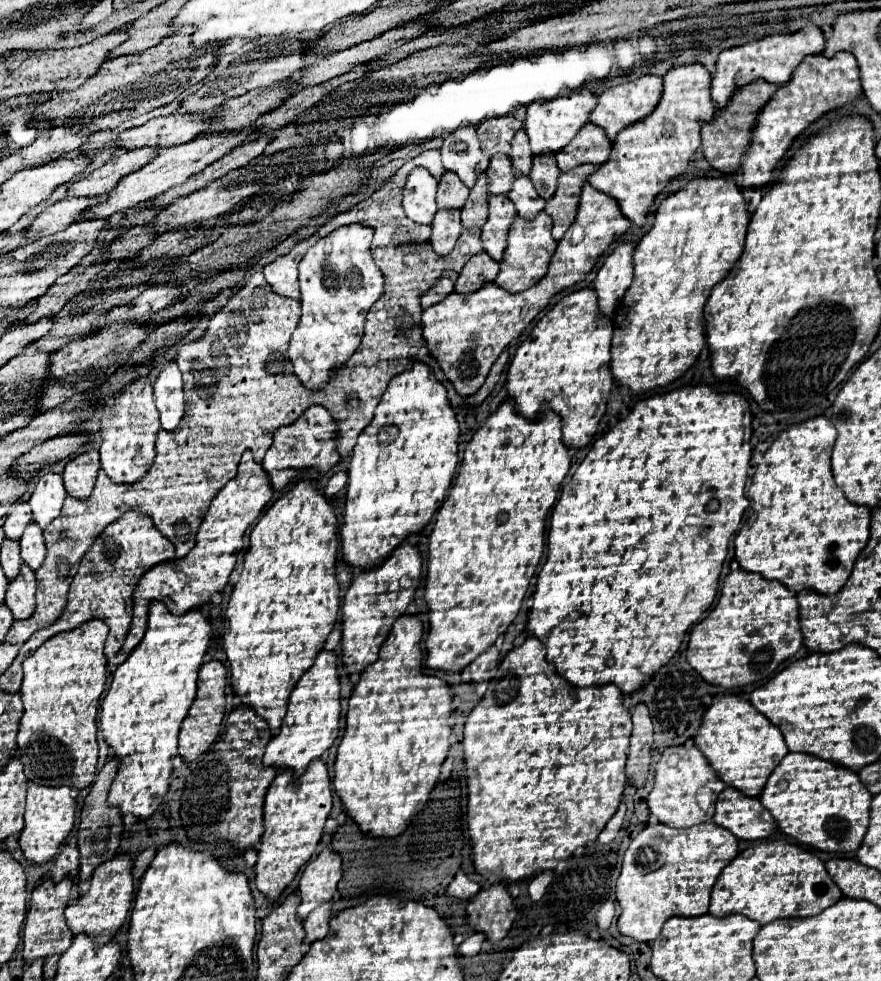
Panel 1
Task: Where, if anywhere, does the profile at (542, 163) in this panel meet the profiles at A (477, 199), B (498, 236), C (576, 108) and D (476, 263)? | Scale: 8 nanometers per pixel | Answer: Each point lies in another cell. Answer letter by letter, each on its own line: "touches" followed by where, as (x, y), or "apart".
A: apart
B: apart
C: touches (544, 154)
D: apart

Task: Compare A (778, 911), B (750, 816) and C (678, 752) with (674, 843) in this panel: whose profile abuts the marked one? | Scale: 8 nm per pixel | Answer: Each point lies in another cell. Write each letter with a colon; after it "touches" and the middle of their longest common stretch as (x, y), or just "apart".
A: touches (716, 879)
B: touches (726, 829)
C: touches (682, 827)

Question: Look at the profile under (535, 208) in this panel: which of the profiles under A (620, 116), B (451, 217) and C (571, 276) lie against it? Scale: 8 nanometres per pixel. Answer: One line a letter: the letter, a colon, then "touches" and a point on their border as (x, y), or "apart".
A: apart
B: apart
C: apart

